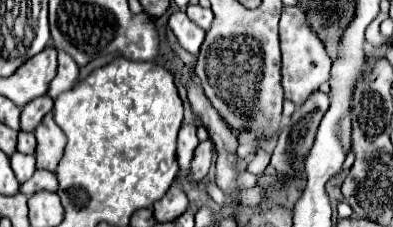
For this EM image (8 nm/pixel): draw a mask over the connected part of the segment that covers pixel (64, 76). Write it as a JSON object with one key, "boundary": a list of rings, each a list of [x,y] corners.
{"boundary":[[[59,52],[59,70],[57,70],[57,76],[51,80],[49,84],[49,90],[47,90],[47,96],[49,98],[57,98],[61,92],[73,88],[73,84],[79,80],[79,68],[75,64],[75,60],[69,56],[69,54],[63,54]]]}

